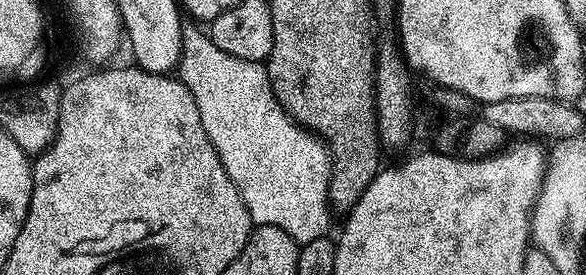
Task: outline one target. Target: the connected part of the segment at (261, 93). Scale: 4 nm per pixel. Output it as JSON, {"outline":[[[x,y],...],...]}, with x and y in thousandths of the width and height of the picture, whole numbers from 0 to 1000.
{"outline":[[[317,80],[311,91],[311,193],[304,215],[300,262],[311,305],[321,313],[328,356],[334,356],[334,400],[341,400],[341,444],[348,444],[348,473],[355,487],[355,502],[369,545],[369,560],[375,575],[375,589],[382,604],[389,647],[396,647],[396,662],[403,676],[403,691],[410,705],[410,720],[423,764],[428,804],[432,804],[435,818],[449,815],[451,822],[471,822],[478,836],[485,836],[485,851],[497,858],[512,895],[526,880],[539,880],[539,865],[555,858],[565,840],[561,829],[567,745],[560,724],[563,709],[563,556],[555,520],[551,520],[544,498],[538,495],[536,484],[526,480],[520,465],[515,465],[485,404],[485,396],[481,396],[461,309],[452,229],[423,225],[416,211],[403,211],[403,196],[382,196],[382,182],[375,182],[375,167],[369,167],[369,153],[362,153],[357,127],[353,127],[346,105],[343,116],[336,98],[343,102],[331,80]]]}

